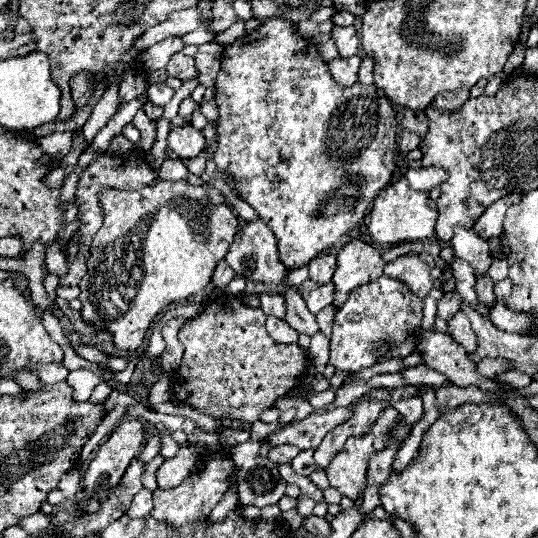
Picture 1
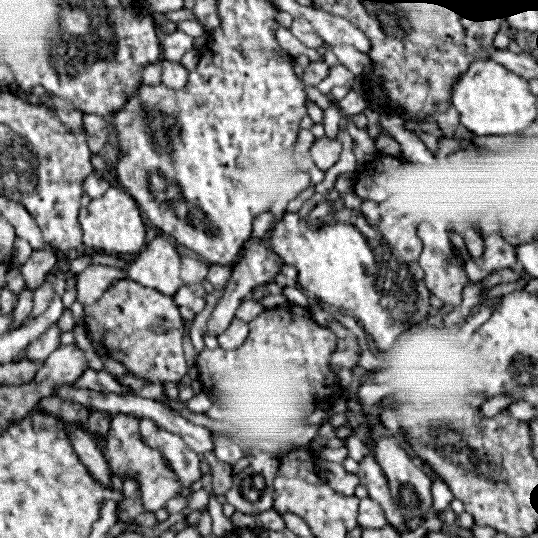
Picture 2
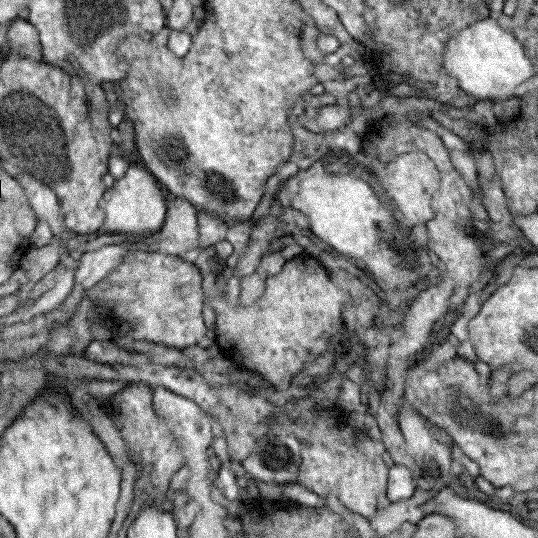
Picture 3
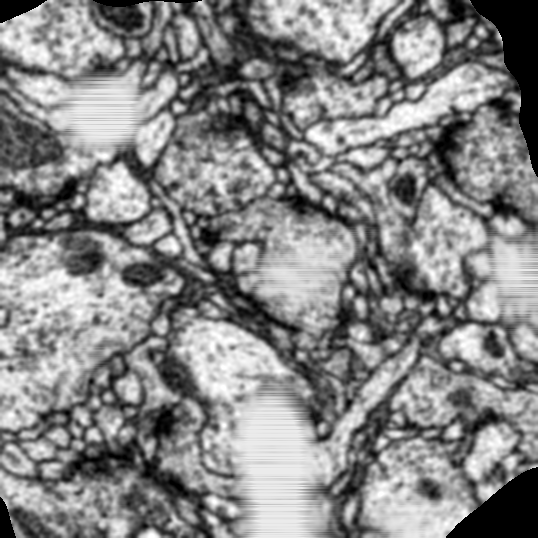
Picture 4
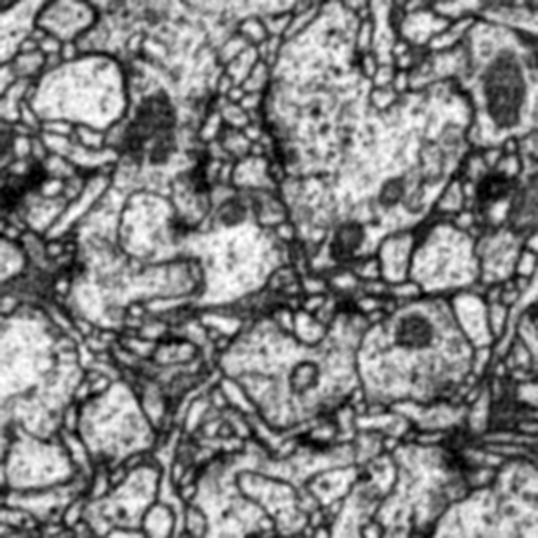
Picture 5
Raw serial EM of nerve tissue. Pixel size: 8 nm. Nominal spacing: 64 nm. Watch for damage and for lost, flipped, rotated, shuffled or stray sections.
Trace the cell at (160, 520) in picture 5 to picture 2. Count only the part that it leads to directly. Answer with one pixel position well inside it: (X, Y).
(370, 515)

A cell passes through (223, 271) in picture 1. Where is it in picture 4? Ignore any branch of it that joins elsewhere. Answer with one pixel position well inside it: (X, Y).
(213, 311)

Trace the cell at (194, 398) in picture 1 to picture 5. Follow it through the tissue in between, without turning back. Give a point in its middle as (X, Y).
(264, 361)

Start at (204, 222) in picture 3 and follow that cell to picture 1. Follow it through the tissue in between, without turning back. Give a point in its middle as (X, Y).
(321, 271)

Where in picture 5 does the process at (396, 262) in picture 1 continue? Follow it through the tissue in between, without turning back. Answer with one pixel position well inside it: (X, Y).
(472, 311)

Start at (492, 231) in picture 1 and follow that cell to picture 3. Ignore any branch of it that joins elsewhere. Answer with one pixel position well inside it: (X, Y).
(43, 202)

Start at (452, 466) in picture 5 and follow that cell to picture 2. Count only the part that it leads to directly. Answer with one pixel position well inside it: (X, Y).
(128, 455)

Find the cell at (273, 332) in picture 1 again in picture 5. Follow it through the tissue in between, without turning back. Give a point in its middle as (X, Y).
(308, 330)

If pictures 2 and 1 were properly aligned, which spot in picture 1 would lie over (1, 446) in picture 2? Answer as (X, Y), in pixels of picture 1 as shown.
(512, 440)

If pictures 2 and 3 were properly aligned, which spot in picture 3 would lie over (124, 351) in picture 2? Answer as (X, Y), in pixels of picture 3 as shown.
(136, 319)

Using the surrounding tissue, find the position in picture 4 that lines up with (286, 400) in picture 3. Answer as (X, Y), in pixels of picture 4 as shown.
(369, 229)

